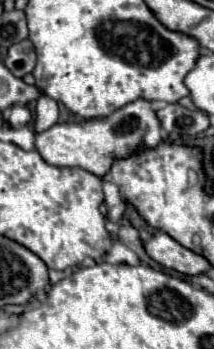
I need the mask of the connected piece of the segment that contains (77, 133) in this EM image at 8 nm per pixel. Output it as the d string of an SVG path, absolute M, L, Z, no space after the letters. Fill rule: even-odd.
M134 101L114 111L104 119L90 119L82 123L56 123L50 129L36 133L36 151L54 167L80 167L96 177L104 177L114 161L128 159L140 149L154 149L162 141L162 127L148 101Z

